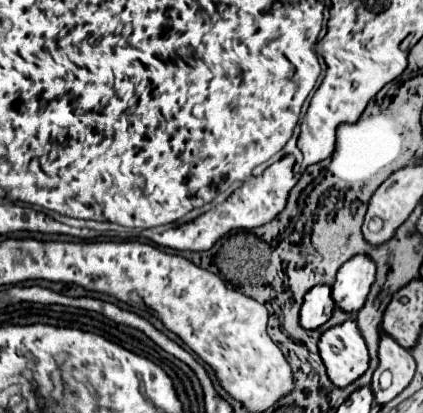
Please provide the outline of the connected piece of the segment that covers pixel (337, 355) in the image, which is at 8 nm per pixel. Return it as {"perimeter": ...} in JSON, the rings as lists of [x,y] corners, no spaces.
{"perimeter":[[[353,320],[327,330],[319,340],[319,354],[333,386],[345,388],[369,366],[367,346]]]}

